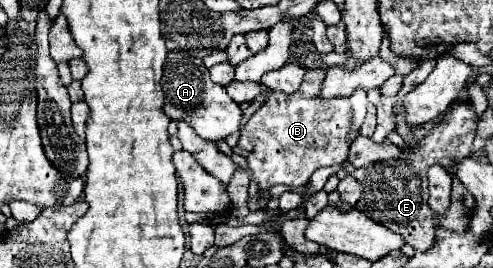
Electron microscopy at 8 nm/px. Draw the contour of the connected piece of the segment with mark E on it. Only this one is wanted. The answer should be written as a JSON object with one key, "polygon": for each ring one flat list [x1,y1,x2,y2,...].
{"polygon":[[469,98,457,100,455,106,443,116,441,124,431,128,431,132,423,138,421,146,415,148,413,154,405,154,399,160,379,162,365,166,363,172,347,174,337,186,337,192,343,202,355,206,375,222,381,222,383,226,389,226,395,232,401,232,415,250,427,252,435,244,437,230,453,230,453,232,467,232,469,222,475,210,475,198,471,198,471,192,455,178,453,182,453,194,451,204,443,214,437,214,429,206,429,192,427,192,427,168,433,164,439,164,447,170,453,170,455,164,471,156,473,138,477,128,477,116,469,102]]}

